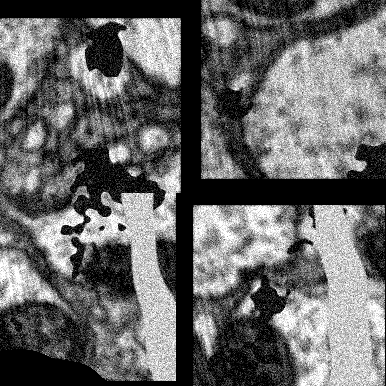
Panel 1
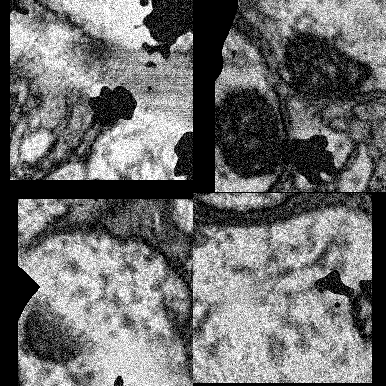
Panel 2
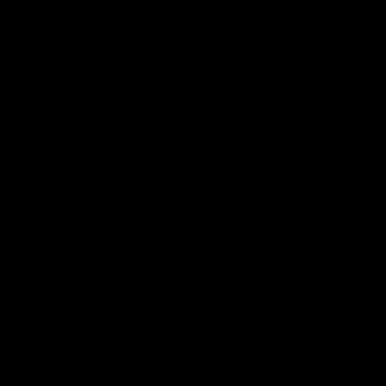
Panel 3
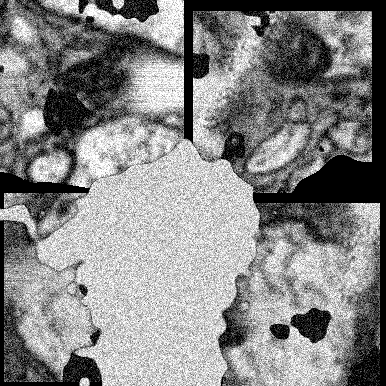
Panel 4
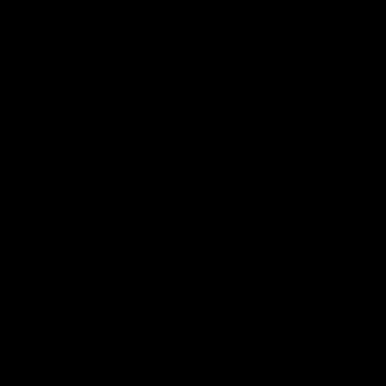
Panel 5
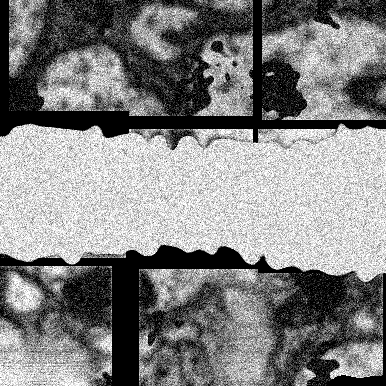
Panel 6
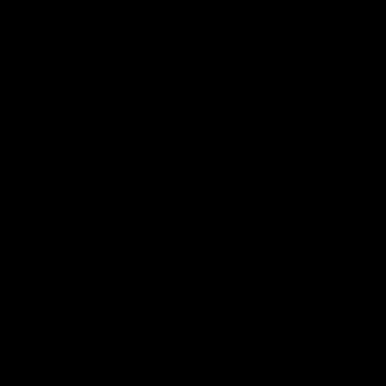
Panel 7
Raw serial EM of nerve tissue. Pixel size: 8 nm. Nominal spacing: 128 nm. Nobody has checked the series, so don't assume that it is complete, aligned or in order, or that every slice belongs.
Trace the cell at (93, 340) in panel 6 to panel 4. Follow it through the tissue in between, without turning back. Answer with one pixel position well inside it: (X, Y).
(298, 112)

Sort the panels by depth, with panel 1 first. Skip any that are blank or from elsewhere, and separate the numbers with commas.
1, 2, 4, 6

